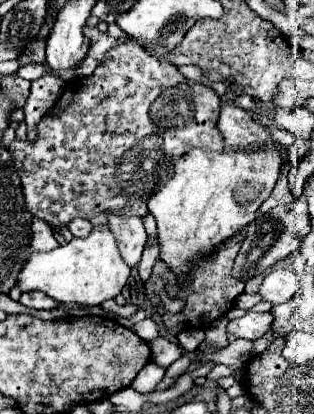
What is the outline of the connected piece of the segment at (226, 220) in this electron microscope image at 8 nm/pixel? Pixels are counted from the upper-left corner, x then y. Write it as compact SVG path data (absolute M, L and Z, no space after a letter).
M267 143L257 149L193 149L177 157L171 179L147 203L157 221L161 241L159 259L183 279L195 259L201 259L255 219L259 205L275 187L279 167L279 143Z

